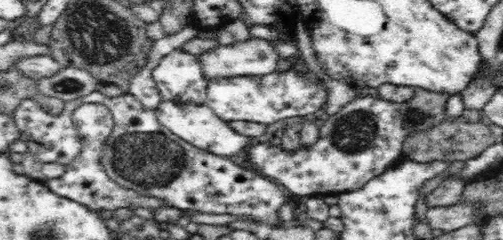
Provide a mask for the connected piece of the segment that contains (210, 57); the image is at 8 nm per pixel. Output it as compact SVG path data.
M260 38L237 42L235 45L219 45L198 56L203 77L211 81L211 79L219 79L219 77L254 77L273 73L279 60L273 47L271 42Z

